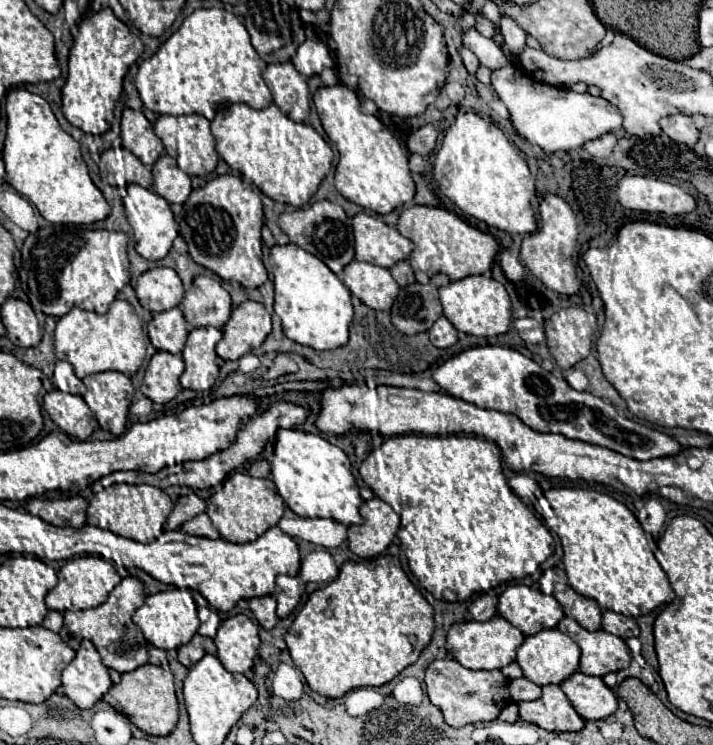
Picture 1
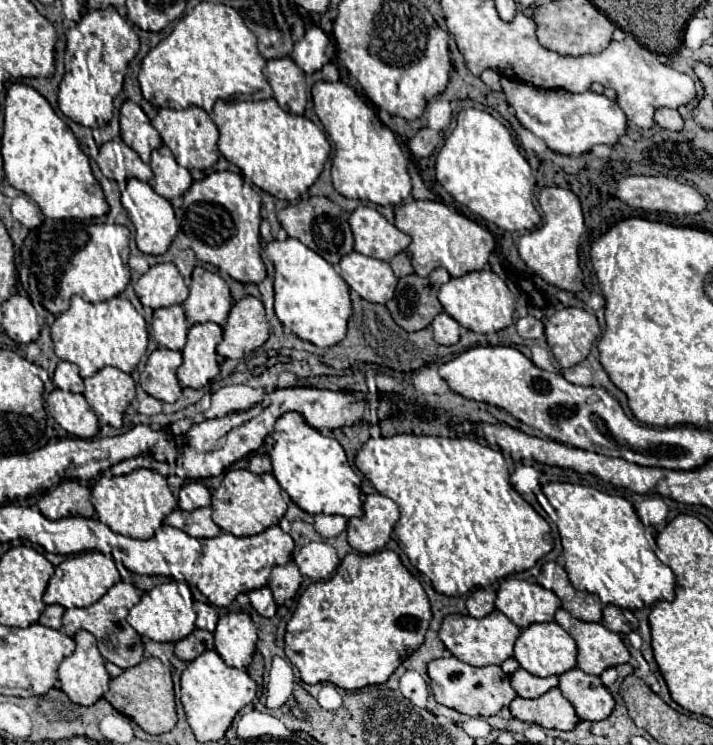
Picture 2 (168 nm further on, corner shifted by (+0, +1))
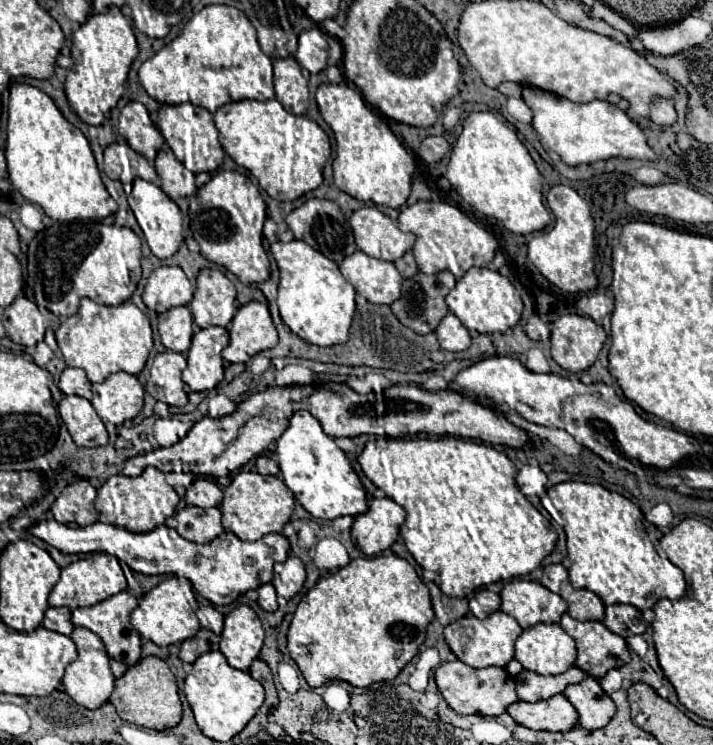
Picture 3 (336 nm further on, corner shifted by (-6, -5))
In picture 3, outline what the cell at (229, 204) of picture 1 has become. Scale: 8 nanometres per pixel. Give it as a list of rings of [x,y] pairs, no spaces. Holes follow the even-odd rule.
[[[225,170],[217,172],[211,182],[189,198],[189,218],[193,238],[199,242],[201,254],[207,260],[225,266],[243,284],[259,284],[269,280],[269,258],[261,244],[263,222],[267,218],[265,202],[257,184],[253,184],[249,176]]]

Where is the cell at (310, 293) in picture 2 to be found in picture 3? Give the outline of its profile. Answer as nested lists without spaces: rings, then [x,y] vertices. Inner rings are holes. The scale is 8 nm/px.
[[[291,240],[287,244],[275,242],[275,244],[271,244],[271,254],[279,266],[279,272],[281,272],[277,306],[279,306],[283,322],[291,328],[291,332],[295,332],[299,338],[303,338],[311,344],[317,344],[317,346],[345,344],[349,338],[349,328],[351,328],[351,320],[355,314],[355,290],[343,278],[337,264],[301,240]]]

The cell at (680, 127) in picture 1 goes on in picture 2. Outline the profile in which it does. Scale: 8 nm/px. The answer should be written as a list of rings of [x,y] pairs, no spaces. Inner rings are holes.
[[[659,108],[655,112],[655,122],[667,130],[681,130],[683,128],[683,118],[679,116],[677,110],[671,110],[671,108]]]

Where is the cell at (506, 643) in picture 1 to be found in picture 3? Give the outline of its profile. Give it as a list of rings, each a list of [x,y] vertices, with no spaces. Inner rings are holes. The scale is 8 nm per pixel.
[[[493,612],[491,616],[479,620],[475,616],[463,616],[445,626],[445,642],[451,652],[471,668],[489,668],[489,666],[507,666],[515,656],[515,640],[521,636],[523,628],[515,618],[505,612]]]

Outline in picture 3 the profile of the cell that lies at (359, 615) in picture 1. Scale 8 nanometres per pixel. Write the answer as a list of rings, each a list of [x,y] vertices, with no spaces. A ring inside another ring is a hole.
[[[393,554],[355,558],[337,572],[319,578],[319,582],[303,596],[287,632],[287,650],[311,688],[323,686],[329,680],[343,680],[351,686],[367,688],[375,682],[393,680],[413,660],[433,618],[435,612],[429,588],[407,560]]]

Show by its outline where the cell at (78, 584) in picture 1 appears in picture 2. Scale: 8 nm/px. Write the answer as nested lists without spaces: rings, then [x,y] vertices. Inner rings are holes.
[[[97,550],[83,552],[83,554],[63,560],[55,568],[55,574],[51,576],[49,586],[43,594],[43,602],[45,604],[61,604],[65,608],[85,608],[85,606],[91,606],[93,602],[97,602],[119,580],[121,580],[121,576],[119,576],[110,554],[107,556]]]

